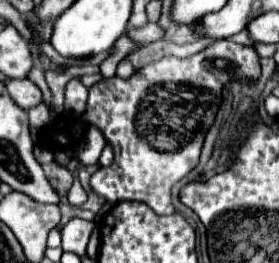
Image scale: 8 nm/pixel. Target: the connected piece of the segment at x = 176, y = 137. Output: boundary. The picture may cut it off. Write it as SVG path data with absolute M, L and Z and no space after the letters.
M227 39L217 41L211 47L187 59L163 57L159 61L143 65L129 79L111 77L111 79L105 79L93 85L89 89L89 101L87 101L85 113L79 119L73 119L69 123L63 121L61 117L55 119L55 123L45 129L45 139L47 139L47 145L53 143L53 147L65 149L73 141L77 141L87 127L97 127L103 133L107 145L113 147L115 159L111 167L100 167L92 174L89 184L93 191L104 197L108 203L141 201L149 205L155 213L169 215L175 211L171 205L169 191L173 183L183 179L197 165L203 137L209 125L213 125L215 113L221 103L223 83L227 83L233 77L235 79L245 79L245 77L257 79L259 75L261 75L261 65L259 65L259 55L255 53L255 49L227 41Z

